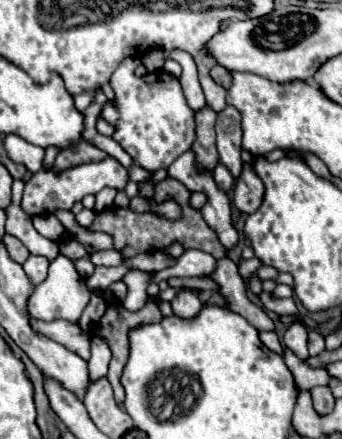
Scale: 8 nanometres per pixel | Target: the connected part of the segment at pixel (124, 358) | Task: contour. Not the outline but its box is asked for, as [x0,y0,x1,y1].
[96,302,162,404]

